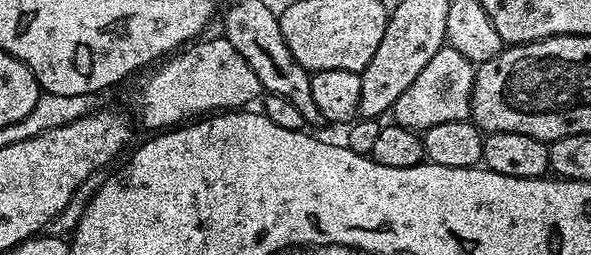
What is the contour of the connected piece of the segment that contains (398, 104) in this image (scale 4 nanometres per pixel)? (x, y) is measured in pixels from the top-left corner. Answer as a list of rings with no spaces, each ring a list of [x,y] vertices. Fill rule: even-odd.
[[[448,45],[441,47],[427,66],[423,73],[407,85],[407,90],[395,101],[391,112],[391,119],[396,126],[409,127],[415,132],[423,133],[435,125],[447,125],[447,121],[466,122],[470,118],[471,97],[475,85],[476,66],[470,59],[463,57]]]

